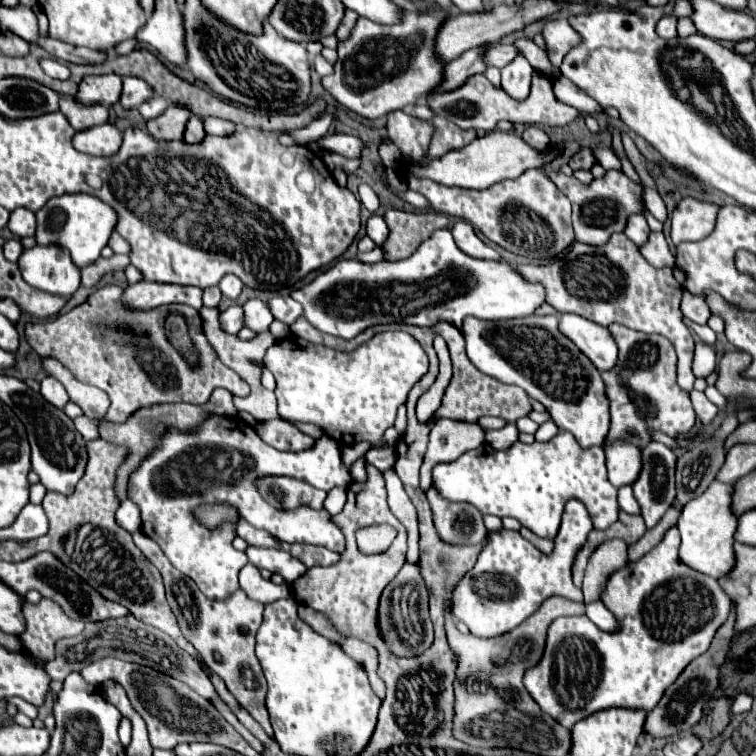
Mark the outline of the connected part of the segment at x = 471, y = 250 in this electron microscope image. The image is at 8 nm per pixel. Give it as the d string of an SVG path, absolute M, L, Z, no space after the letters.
M456 221L452 227L452 235L454 235L454 241L460 247L460 251L464 251L466 255L470 255L474 259L490 259L490 261L502 259L492 247L484 245L478 239L478 235L474 233L474 229L468 221Z

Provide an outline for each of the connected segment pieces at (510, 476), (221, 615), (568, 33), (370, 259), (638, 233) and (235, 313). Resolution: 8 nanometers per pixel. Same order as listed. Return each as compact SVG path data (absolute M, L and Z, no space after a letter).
M560 431L546 443L516 441L508 449L494 449L484 443L462 453L456 461L432 469L432 487L448 501L470 503L480 513L514 517L540 537L554 539L568 499L580 499L594 521L594 529L608 529L618 519L616 489L606 477L604 449L580 449L572 433Z
M143 531L135 532L132 537L143 555L149 561L152 561L158 567L158 571L162 573L168 603L170 603L170 607L172 607L172 611L174 611L174 615L180 623L180 629L182 629L184 637L196 647L202 661L206 663L206 667L226 681L230 693L240 701L240 705L264 727L264 731L270 737L274 737L274 729L272 729L270 715L268 715L268 709L266 709L268 687L266 687L262 667L260 667L260 663L256 659L256 653L254 653L256 631L262 625L264 605L260 605L258 601L248 599L242 589L236 591L236 595L232 595L224 601L204 597L202 591L196 587L196 583L190 577L182 575L164 556L159 545Z
M556 19L548 21L542 31L548 47L548 57L554 65L560 65L562 57L576 45L580 45L582 37L580 33L566 21L566 19Z
M376 247L368 253L358 253L358 259L364 261L364 263L378 263L378 261L384 261L384 249L382 247Z
M644 215L630 217L624 233L626 233L626 237L628 237L630 241L634 241L636 245L644 245L644 243L648 241L648 235L650 235L650 227L648 227Z
M232 305L228 307L228 311L222 313L220 317L220 325L226 333L236 335L242 329L242 321L240 321L240 305Z

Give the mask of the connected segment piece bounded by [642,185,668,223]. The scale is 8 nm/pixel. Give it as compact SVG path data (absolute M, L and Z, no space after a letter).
M642 185L644 187L644 203L646 203L646 209L658 219L658 221L666 221L668 219L668 211L666 211L666 205L664 205L664 201L662 201L662 197L658 195L658 191L656 189L650 189L650 187L646 187L646 185Z

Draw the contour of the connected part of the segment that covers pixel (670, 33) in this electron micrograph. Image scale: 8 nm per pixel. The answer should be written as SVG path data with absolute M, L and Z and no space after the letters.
M662 17L656 25L656 33L662 37L662 39L672 39L676 37L676 17Z

